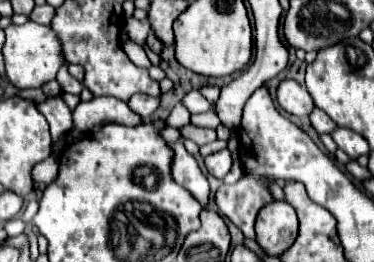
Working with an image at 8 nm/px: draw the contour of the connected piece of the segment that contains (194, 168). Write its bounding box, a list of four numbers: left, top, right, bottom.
[168,142,210,206]

